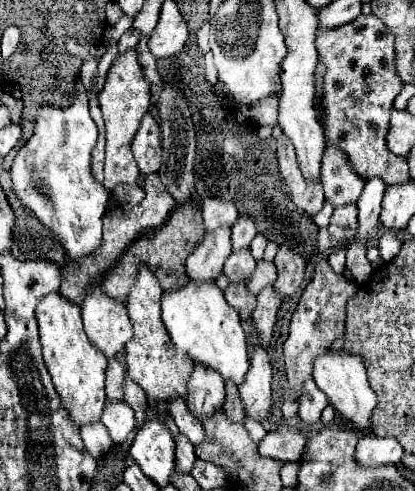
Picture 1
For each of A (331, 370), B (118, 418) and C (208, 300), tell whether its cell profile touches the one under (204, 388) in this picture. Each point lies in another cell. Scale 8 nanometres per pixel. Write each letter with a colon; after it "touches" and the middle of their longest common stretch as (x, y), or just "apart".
A: apart
B: apart
C: touches (212, 369)

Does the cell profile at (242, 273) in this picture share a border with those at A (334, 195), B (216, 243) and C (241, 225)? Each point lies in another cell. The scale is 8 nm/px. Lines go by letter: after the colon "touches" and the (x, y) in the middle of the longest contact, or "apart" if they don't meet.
A: apart
B: touches (224, 262)
C: touches (240, 250)

